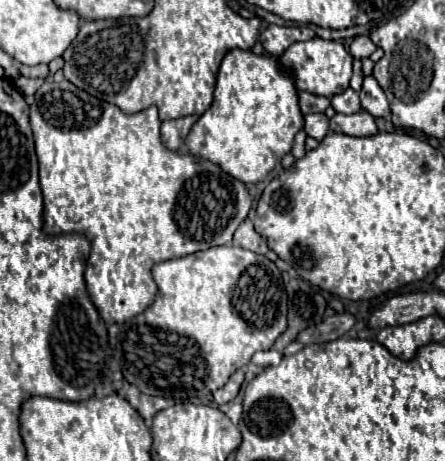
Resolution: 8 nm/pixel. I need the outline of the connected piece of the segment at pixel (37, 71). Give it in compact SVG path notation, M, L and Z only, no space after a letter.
M37 64L37 66L19 66L19 72L23 74L23 76L27 76L27 78L47 78L49 76L49 68L47 68L47 64Z

